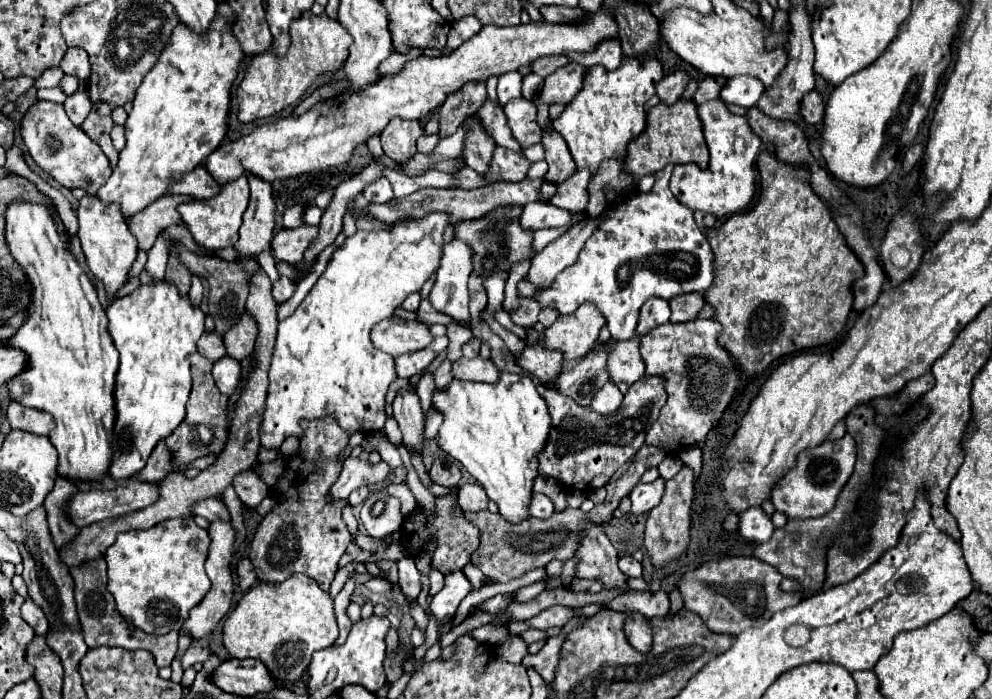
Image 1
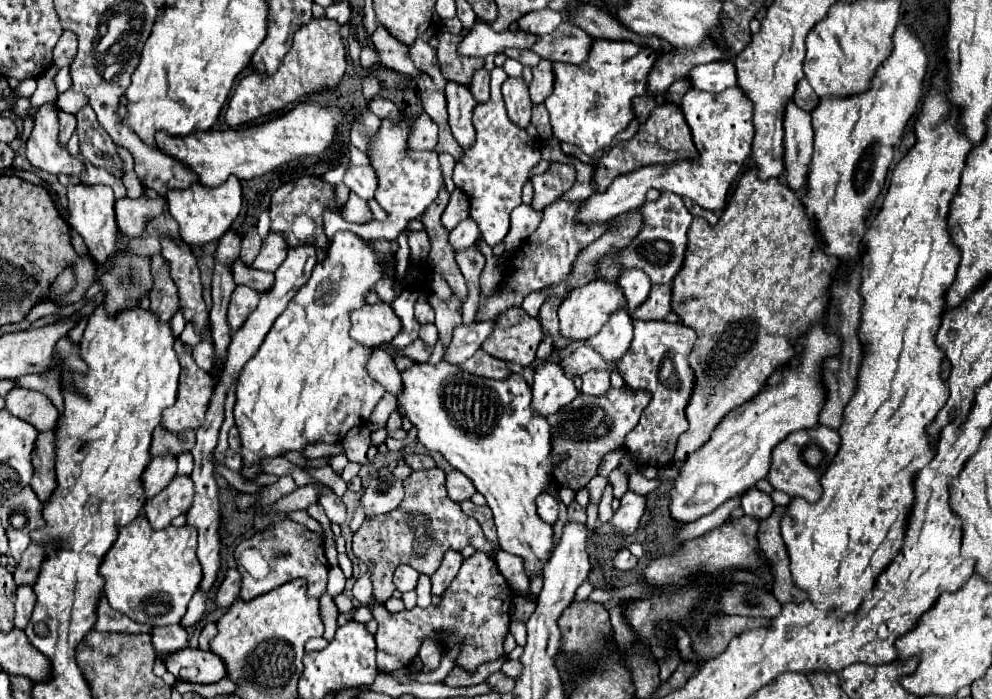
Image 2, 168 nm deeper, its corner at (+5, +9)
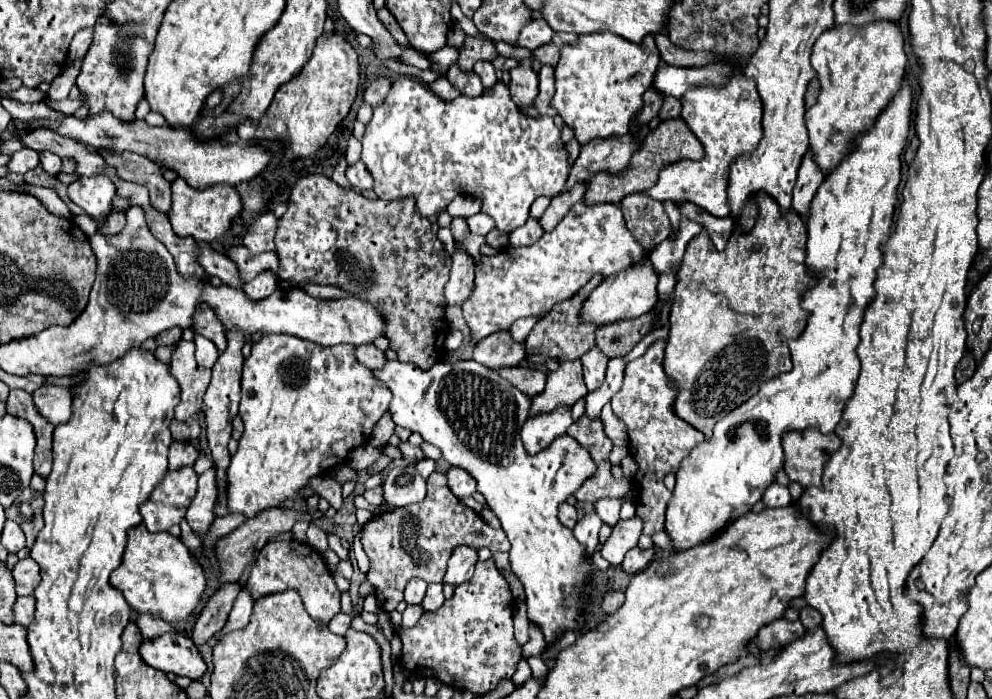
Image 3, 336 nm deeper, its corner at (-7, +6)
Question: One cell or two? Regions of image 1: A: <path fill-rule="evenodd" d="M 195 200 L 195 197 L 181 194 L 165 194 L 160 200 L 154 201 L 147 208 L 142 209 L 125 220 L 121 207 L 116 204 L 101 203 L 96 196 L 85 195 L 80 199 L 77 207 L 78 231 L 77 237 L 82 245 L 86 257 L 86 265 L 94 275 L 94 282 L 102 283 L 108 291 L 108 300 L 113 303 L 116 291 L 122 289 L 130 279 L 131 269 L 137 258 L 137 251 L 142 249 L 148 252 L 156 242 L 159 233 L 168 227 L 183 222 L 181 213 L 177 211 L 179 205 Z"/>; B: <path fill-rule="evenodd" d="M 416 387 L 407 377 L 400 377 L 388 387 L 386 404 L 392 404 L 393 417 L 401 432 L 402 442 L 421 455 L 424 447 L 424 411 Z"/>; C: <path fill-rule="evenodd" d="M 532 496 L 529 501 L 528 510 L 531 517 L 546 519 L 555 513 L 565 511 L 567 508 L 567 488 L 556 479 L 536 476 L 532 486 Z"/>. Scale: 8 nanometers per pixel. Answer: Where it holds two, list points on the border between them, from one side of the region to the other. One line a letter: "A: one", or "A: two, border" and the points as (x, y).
A: two, border (127, 220), (127, 226), (136, 240), (138, 249)
B: two, border (414, 392), (408, 389), (401, 389), (393, 398), (392, 403)
C: two, border (533, 492), (544, 494), (551, 501), (555, 509)

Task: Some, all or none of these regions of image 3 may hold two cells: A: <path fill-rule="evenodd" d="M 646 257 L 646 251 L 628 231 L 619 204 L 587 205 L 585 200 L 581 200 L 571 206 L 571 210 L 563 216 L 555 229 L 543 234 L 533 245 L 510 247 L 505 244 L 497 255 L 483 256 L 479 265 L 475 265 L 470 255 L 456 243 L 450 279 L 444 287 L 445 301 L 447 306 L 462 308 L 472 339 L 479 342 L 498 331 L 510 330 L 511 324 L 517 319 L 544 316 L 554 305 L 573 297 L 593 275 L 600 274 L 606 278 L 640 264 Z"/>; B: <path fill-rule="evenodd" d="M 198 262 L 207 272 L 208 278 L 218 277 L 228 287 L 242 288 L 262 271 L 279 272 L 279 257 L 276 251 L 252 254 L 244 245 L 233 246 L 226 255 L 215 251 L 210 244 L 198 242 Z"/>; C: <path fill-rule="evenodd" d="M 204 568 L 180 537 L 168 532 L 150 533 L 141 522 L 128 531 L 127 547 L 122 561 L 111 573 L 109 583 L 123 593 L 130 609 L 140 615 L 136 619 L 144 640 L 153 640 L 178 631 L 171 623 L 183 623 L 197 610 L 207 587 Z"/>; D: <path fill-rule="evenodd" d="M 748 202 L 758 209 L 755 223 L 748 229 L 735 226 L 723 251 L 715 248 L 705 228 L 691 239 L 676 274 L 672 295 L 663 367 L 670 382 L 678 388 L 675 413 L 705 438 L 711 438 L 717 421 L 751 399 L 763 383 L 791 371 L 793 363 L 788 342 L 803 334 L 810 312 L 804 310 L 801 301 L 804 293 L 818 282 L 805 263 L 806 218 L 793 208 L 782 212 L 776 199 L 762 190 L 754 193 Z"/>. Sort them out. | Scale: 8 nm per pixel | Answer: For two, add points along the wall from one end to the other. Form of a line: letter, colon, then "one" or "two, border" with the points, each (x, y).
A: two, border (476, 265), (474, 268), (474, 286), (461, 305), (462, 307)
B: two, border (226, 255), (237, 266), (240, 278), (244, 282)
C: two, border (140, 614), (155, 615), (163, 618), (170, 624)
D: one

